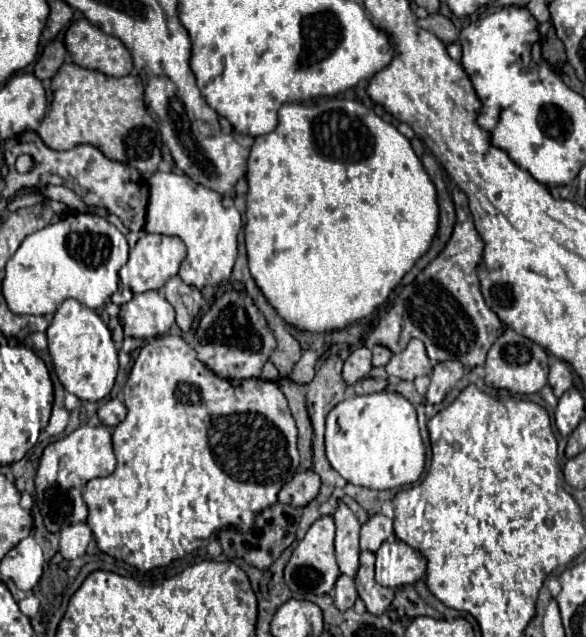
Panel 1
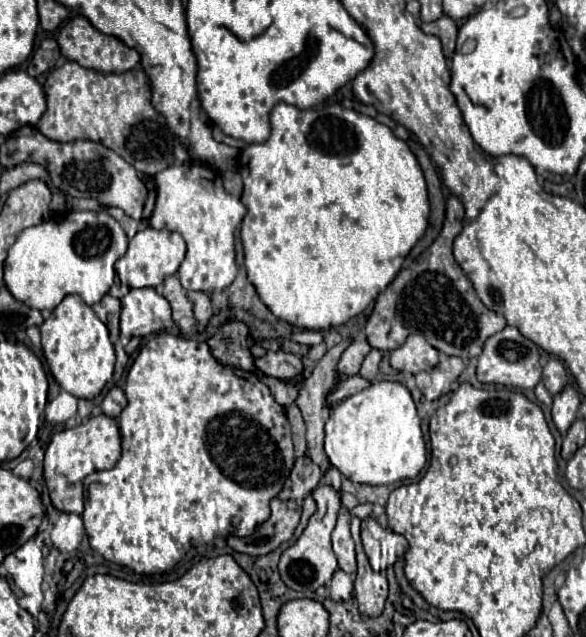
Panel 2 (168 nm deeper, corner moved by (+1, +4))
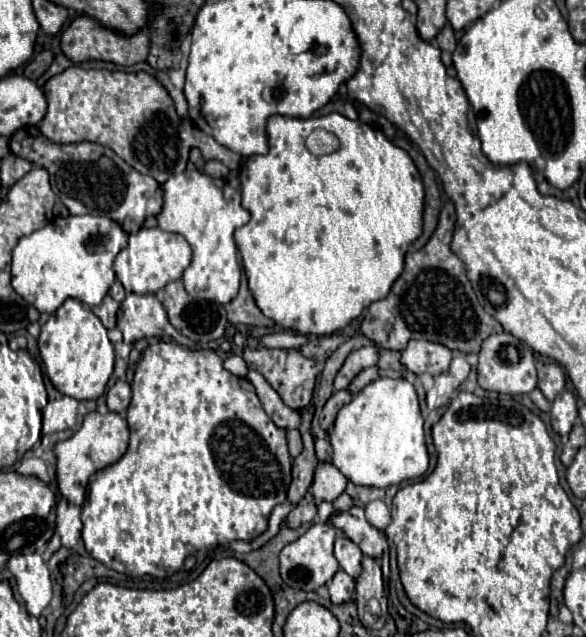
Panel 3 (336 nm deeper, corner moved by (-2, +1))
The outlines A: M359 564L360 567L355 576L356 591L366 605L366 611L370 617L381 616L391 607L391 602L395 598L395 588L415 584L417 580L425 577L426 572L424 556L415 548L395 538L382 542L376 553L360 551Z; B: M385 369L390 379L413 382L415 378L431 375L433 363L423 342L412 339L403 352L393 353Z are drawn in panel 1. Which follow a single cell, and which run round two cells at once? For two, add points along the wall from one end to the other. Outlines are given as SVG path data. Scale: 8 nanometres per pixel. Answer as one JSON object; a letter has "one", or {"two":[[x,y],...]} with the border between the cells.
{"A":{"two":[[375,553],[375,581],[394,589]]},"B":"one"}

